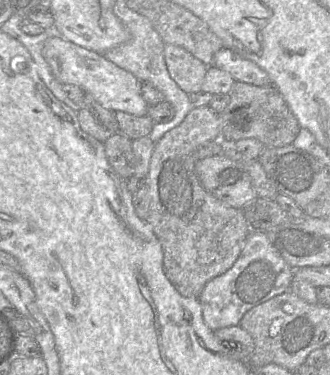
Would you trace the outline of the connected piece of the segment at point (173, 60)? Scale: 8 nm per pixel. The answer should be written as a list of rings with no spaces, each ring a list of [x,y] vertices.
[[[164,45],[164,58],[171,78],[187,94],[201,91],[208,66],[182,47]]]

